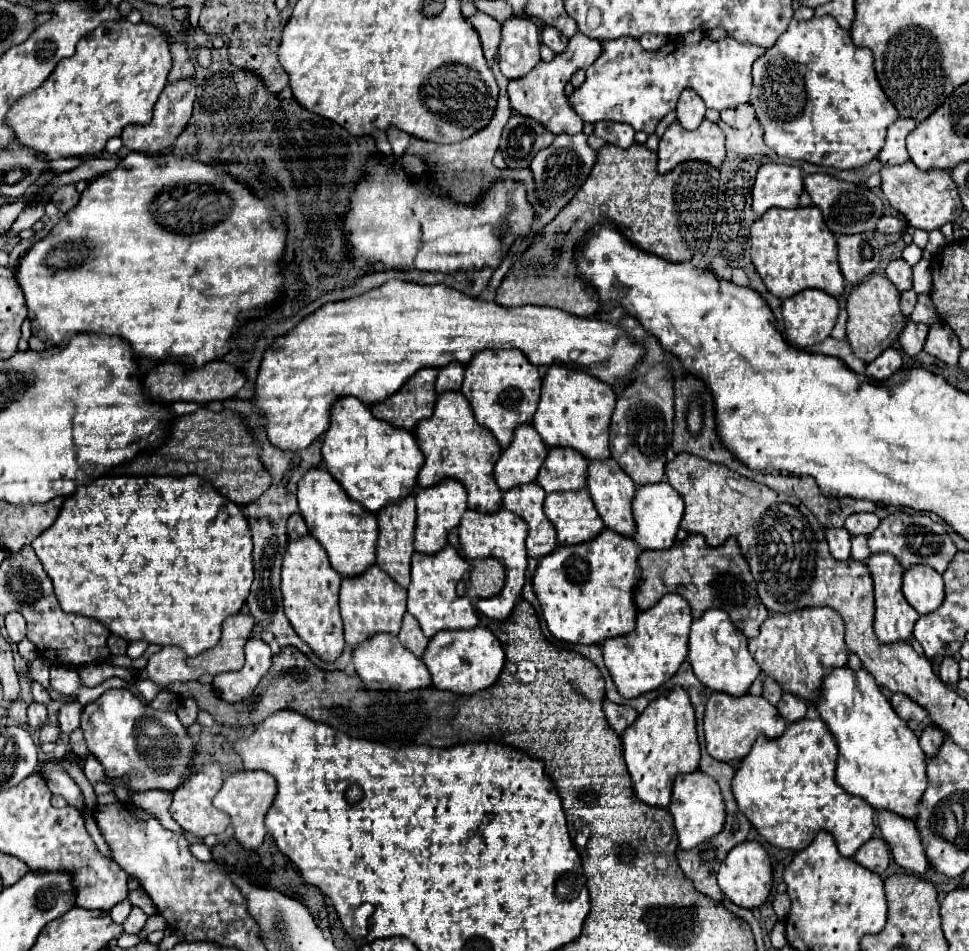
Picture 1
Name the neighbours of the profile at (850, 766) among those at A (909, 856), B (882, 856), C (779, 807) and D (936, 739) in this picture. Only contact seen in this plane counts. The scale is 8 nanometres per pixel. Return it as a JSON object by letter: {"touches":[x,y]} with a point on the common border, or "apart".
{"A":{"touches":[896,814]},"B":"apart","C":{"touches":[835,768]},"D":{"touches":[921,746]}}

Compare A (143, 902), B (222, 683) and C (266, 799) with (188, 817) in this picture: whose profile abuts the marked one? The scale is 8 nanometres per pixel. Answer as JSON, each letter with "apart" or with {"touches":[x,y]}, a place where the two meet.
{"A":"apart","B":"apart","C":{"touches":[221,809]}}

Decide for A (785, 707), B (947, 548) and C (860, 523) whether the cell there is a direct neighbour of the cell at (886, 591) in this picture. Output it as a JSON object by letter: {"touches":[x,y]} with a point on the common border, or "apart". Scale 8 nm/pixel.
{"A":"apart","B":{"touches":[891,555]},"C":"apart"}

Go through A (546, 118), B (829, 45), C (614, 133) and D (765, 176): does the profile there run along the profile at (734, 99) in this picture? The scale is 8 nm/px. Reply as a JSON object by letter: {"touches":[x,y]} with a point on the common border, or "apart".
{"A":{"touches":[575,110]},"B":{"touches":[752,77]},"C":{"touches":[617,121]},"D":"apart"}

